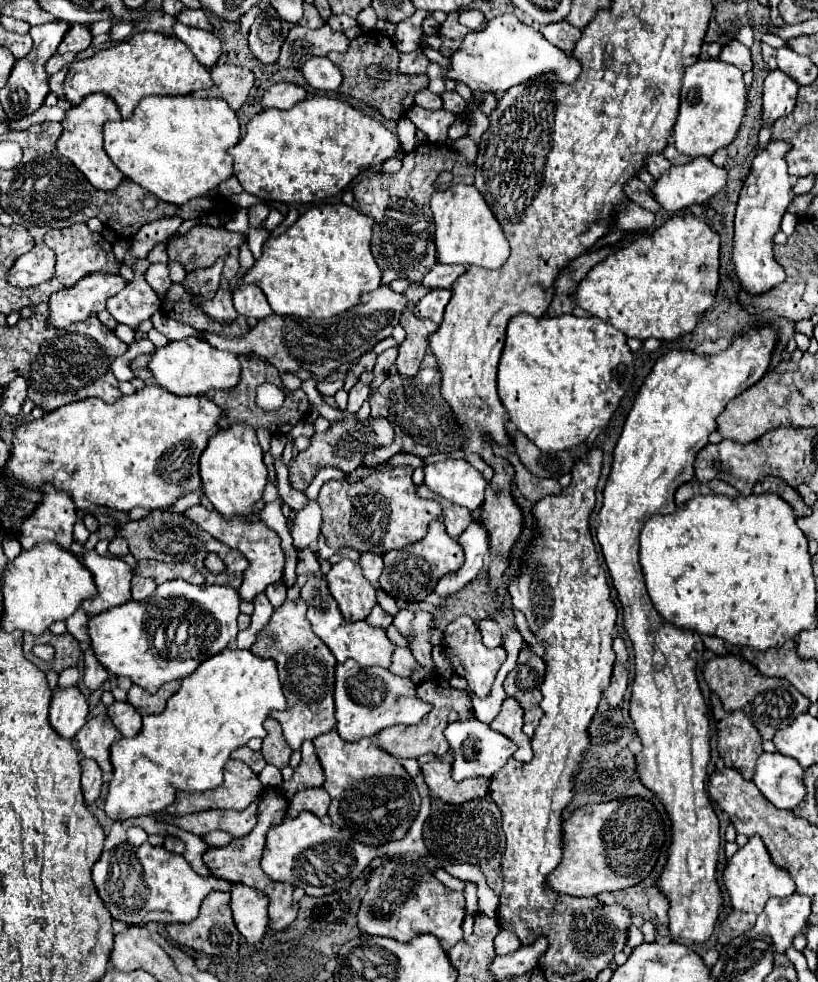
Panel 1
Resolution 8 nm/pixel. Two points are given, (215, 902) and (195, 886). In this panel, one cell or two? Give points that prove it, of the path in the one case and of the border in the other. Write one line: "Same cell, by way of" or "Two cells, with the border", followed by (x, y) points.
Two cells, with the border (164, 925), (170, 923), (192, 923), (194, 919), (197, 919), (202, 903), (210, 893), (216, 891), (230, 892)

